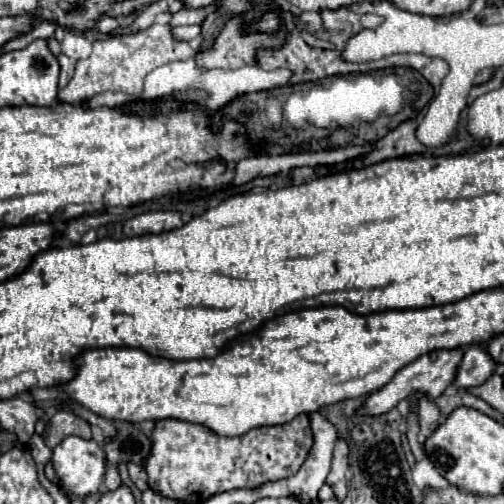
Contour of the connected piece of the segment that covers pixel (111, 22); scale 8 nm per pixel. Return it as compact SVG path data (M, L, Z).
M102 15L98 17L98 21L94 23L94 31L98 33L110 33L118 27L118 19L116 17L110 17L110 15Z

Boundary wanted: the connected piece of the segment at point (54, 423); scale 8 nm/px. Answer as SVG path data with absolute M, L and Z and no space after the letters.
M58 411L54 417L50 417L48 427L44 431L44 441L50 449L54 449L54 445L62 443L70 435L78 435L82 439L92 439L92 429L90 429L88 421L76 417L70 411Z

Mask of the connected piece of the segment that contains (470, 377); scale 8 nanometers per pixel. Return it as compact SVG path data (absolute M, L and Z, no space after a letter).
M470 345L464 349L464 357L458 365L458 373L454 377L454 387L458 389L468 389L482 385L496 369L496 363L490 359L486 349L480 345Z

